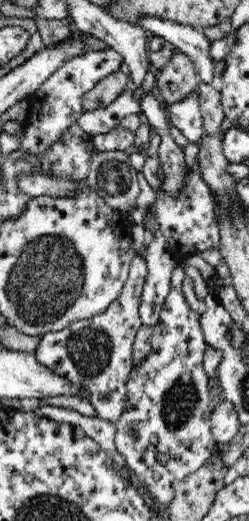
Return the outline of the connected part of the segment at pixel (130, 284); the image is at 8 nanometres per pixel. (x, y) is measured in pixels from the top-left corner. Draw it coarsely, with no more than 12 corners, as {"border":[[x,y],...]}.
{"border":[[134,255],[102,313],[45,333],[38,363],[84,388],[98,418],[126,409],[147,275]]}

